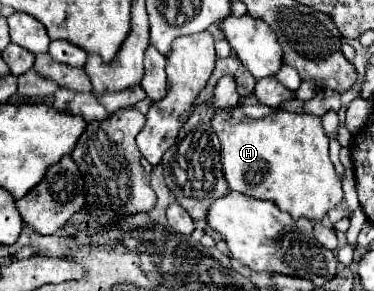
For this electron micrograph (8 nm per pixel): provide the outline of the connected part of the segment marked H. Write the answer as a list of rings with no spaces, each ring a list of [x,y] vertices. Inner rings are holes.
[[[239,106],[215,110],[215,116],[211,120],[211,128],[219,136],[221,142],[221,164],[223,164],[223,176],[231,190],[247,194],[251,198],[263,198],[273,200],[283,212],[291,214],[295,220],[305,216],[313,222],[321,220],[327,210],[335,208],[343,200],[341,180],[335,172],[335,166],[329,158],[329,138],[323,132],[321,118],[313,114],[291,114],[291,112],[277,112],[269,114],[265,118],[253,120],[245,116],[245,112]]]

